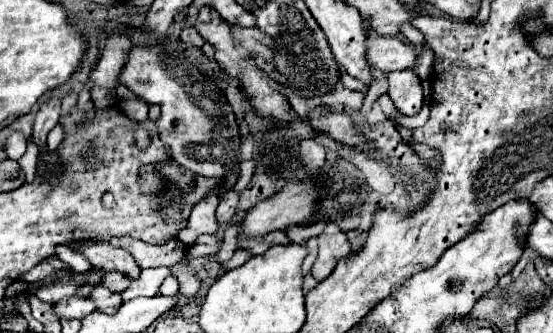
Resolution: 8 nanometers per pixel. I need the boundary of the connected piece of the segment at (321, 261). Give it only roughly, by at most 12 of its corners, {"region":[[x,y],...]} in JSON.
{"region":[[335,220],[317,236],[319,254],[311,268],[321,282],[339,258],[351,254]]}

